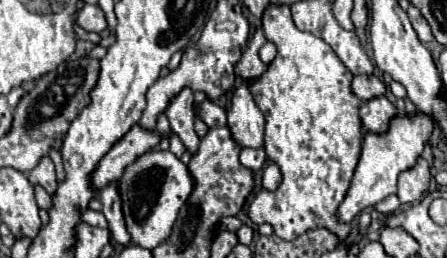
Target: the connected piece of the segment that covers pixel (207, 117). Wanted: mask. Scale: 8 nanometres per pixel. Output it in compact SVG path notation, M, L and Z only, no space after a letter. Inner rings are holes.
M204 100L198 110L200 110L200 118L208 124L208 128L226 126L226 112L224 112L216 102Z

